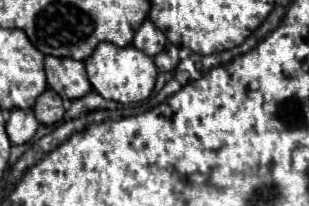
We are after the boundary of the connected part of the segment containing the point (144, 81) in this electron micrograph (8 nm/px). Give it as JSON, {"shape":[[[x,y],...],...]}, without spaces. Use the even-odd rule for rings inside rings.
{"shape":[[[99,43],[89,59],[85,59],[85,69],[93,89],[105,99],[113,99],[119,103],[137,103],[151,95],[157,79],[157,67],[153,59],[133,45],[117,47],[113,43]]]}

